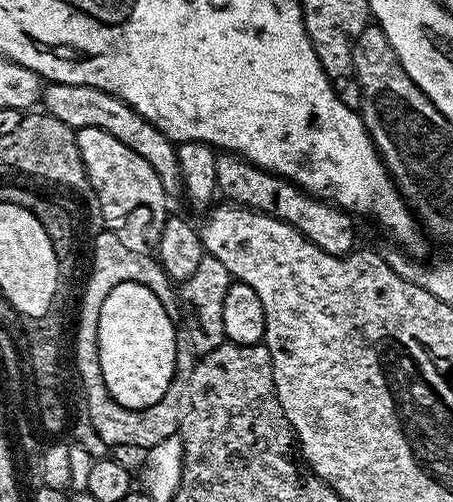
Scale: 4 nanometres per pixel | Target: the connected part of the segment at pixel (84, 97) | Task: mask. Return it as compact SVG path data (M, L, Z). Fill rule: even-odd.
M50 82L43 87L42 106L47 114L62 120L62 124L66 124L72 130L102 128L102 132L110 132L110 136L122 140L126 148L134 148L134 152L138 152L138 156L142 156L142 160L146 160L146 164L150 164L150 168L158 172L158 180L162 180L165 194L175 196L181 193L176 146L160 129L150 124L133 106L126 104L118 96L102 88L90 88L86 84Z

